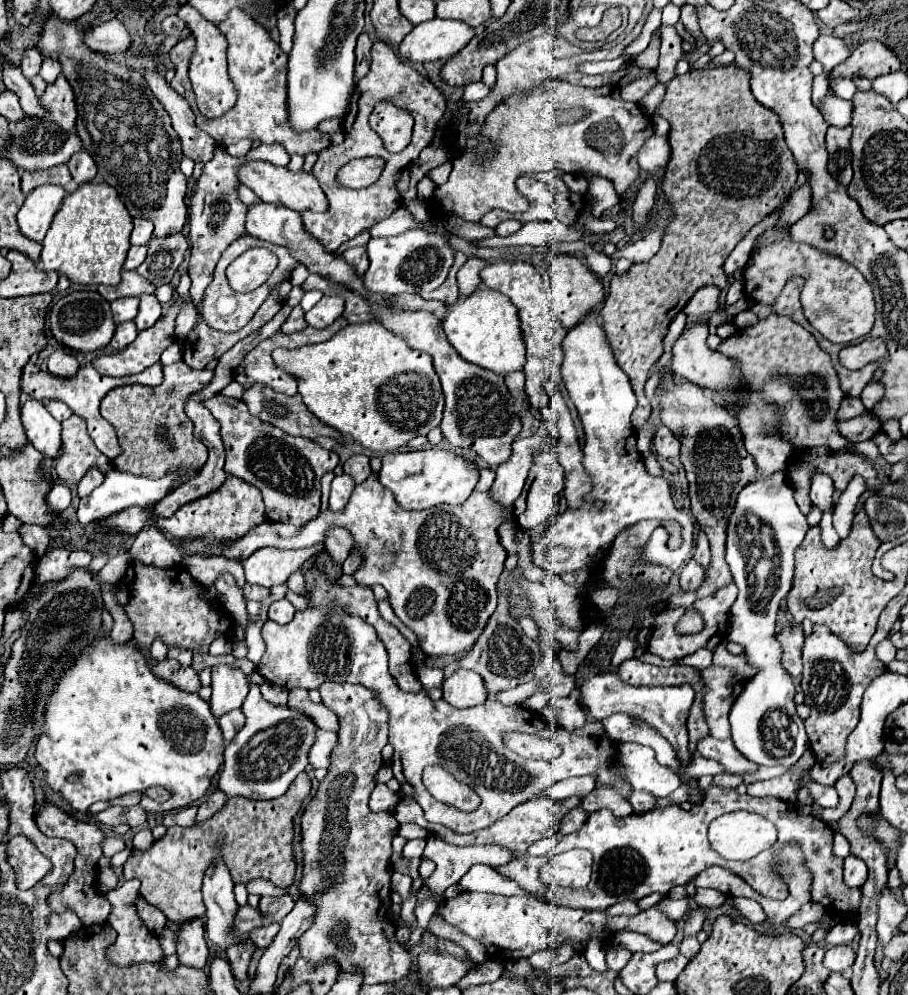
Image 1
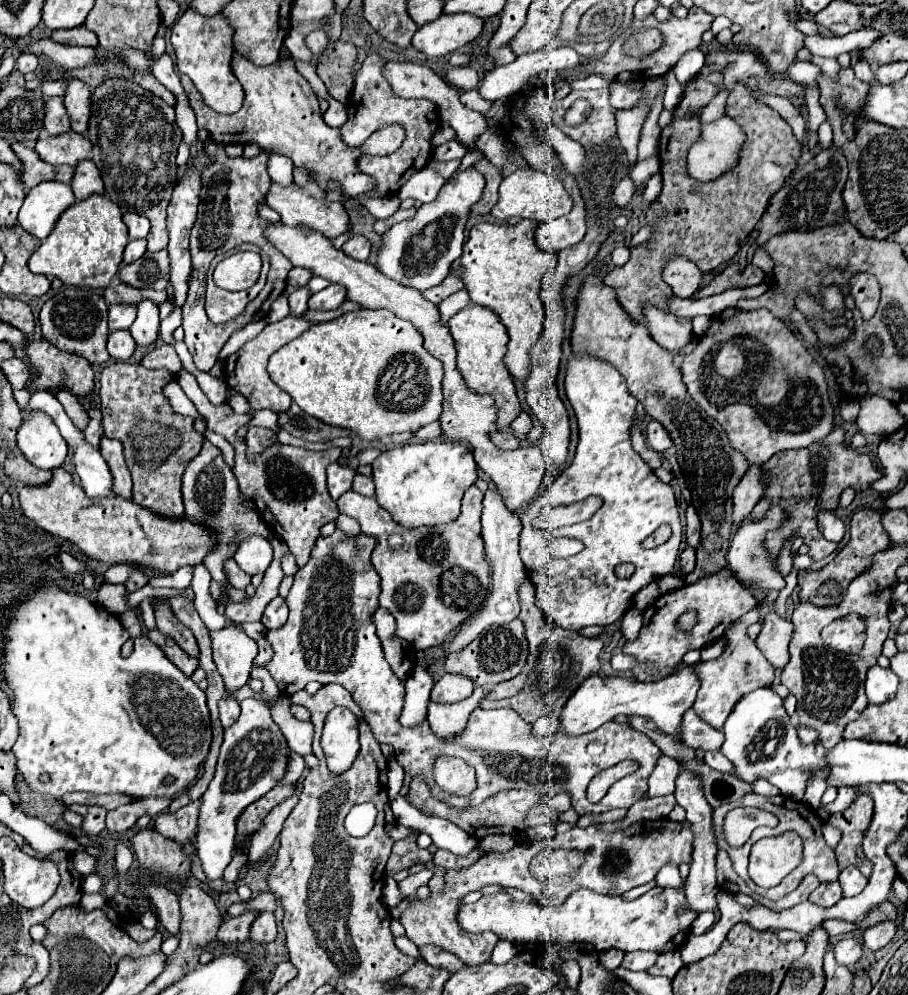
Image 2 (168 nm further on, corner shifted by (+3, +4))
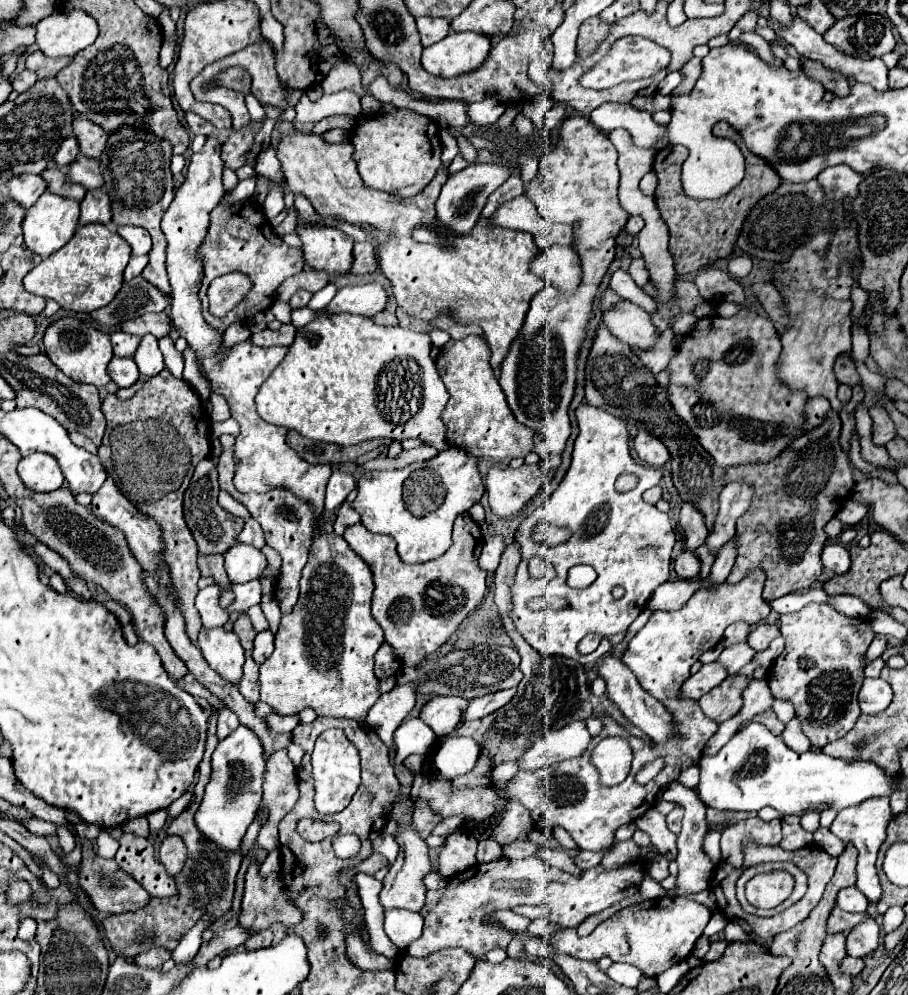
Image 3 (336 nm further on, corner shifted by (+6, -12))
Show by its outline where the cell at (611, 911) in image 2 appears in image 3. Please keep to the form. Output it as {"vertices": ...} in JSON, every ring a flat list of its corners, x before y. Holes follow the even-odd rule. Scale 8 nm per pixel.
{"vertices":[[664,896,658,898,656,904,636,904,620,910,612,918,598,924,596,930,586,938,580,938,576,930,562,928,562,932,552,938,552,946,580,960,600,960,602,956,610,956,614,962,626,962,636,966,644,976,658,976,666,968,690,956,710,916,710,910,694,902,692,898]]}

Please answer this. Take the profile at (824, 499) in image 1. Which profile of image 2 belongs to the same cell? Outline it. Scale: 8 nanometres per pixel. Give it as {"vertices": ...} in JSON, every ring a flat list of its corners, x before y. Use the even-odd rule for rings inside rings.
{"vertices":[[821,510,817,514,817,524,821,534,831,540,831,542,841,542,845,534,845,524,843,520,835,514,835,510]]}

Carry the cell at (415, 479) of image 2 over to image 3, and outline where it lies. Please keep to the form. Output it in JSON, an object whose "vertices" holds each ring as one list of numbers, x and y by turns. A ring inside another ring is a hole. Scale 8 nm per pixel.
{"vertices":[[448,448,430,460,410,464,402,470,364,472,358,480,356,490,358,496,352,502,352,508,360,514,360,522,374,534,390,534,398,542,398,554,402,562,418,564,434,560,436,556,442,556,448,550,448,546,452,544,450,536,456,516,468,512,476,502,480,502,484,494,484,484,478,472,478,460,466,454,464,450,460,452,458,448]]}

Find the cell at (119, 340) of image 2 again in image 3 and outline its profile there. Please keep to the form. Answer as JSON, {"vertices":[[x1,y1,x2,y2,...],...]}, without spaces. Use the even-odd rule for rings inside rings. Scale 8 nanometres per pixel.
{"vertices":[[112,358,112,364,108,366,108,374,120,388,130,388,140,380,138,366,136,366,136,362,132,358,130,360]]}

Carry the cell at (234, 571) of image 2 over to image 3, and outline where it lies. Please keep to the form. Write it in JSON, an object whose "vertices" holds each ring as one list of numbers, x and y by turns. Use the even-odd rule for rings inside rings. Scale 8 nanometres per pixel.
{"vertices":[[198,554,198,568,202,576,212,576,222,588,224,584,230,584,224,572,224,560,220,554]]}

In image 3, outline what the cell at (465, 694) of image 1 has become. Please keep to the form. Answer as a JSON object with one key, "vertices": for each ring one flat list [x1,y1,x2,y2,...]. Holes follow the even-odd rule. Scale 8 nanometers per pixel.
{"vertices":[[434,696,422,710,420,720,428,724,436,736,450,734,464,716,466,700,456,696]]}

